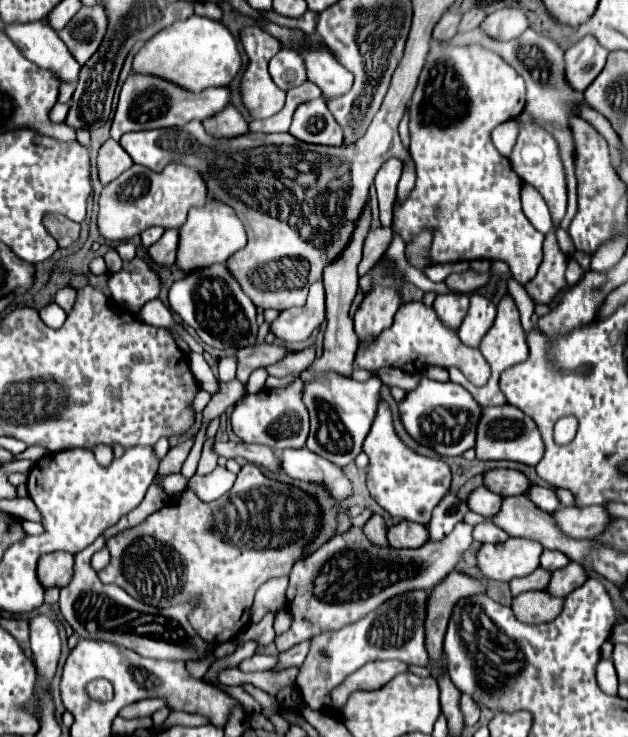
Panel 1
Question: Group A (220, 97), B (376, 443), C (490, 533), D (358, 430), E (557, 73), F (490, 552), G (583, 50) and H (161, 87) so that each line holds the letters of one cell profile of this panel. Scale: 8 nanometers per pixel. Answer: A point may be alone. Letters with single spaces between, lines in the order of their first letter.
A H
B
C
D
E
F
G

